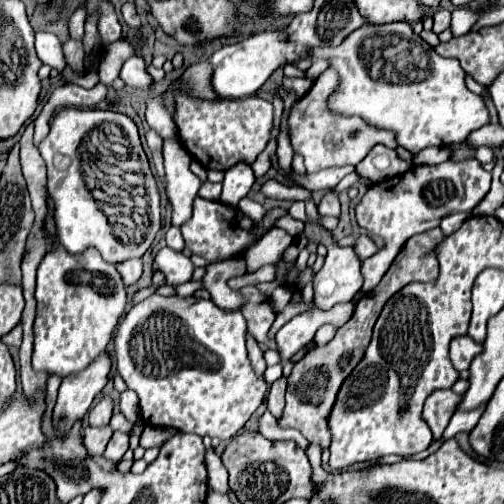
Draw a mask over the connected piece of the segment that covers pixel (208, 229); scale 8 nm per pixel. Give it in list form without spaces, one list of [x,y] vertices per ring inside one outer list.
[[[197,196],[195,202],[193,202],[193,216],[181,226],[181,232],[183,232],[187,248],[193,254],[203,256],[209,262],[221,262],[221,260],[227,260],[227,258],[235,256],[235,254],[251,248],[255,244],[255,240],[257,240],[257,234],[261,230],[271,228],[273,220],[277,220],[283,214],[287,214],[287,212],[281,210],[281,208],[273,208],[273,210],[269,210],[265,214],[261,224],[255,224],[239,208],[227,208],[227,204],[203,200],[203,198]]]

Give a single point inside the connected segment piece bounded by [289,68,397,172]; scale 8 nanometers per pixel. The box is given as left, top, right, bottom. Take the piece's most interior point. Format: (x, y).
(325, 139)

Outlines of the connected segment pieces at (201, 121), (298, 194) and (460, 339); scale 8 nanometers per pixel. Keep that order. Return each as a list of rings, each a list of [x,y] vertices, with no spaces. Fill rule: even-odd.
[[[181,90],[175,94],[175,114],[173,122],[177,126],[177,136],[181,146],[197,160],[205,170],[225,172],[235,162],[253,164],[271,140],[273,130],[273,106],[257,96],[243,100],[199,100],[191,92]]]
[[[267,180],[263,184],[263,194],[269,198],[275,198],[275,200],[291,200],[291,202],[305,200],[309,196],[309,192],[305,192],[303,188],[295,188],[295,186],[277,182],[277,180]]]
[[[457,336],[451,342],[451,362],[459,372],[467,372],[467,368],[471,366],[471,360],[483,352],[483,344],[475,342],[469,336]]]

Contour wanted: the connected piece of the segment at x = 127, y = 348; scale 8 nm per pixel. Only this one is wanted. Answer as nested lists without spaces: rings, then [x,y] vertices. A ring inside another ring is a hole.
[[[151,294],[135,304],[119,322],[115,332],[117,372],[137,392],[141,418],[149,426],[175,428],[197,436],[231,440],[261,406],[267,396],[267,382],[255,374],[245,348],[247,324],[241,312],[223,312],[213,300]]]

